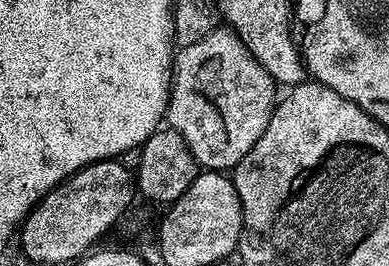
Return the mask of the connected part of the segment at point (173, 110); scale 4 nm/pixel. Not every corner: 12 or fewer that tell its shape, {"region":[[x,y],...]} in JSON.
{"region":[[233,29],[175,52],[165,120],[203,170],[264,135],[276,83]]}

